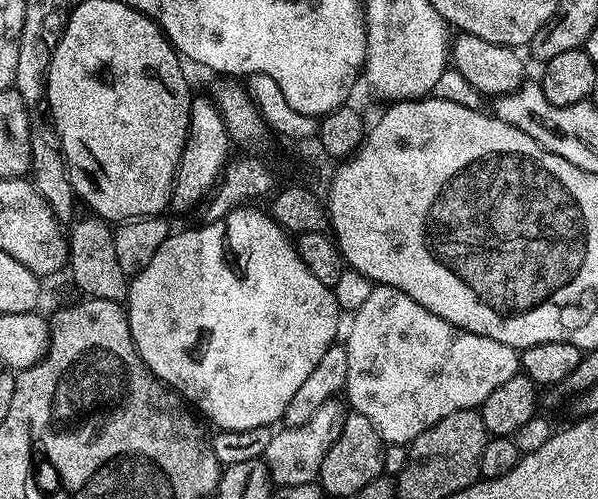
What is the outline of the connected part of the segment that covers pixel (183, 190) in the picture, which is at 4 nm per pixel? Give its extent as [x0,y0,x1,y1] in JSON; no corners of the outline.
[171,94,231,209]

